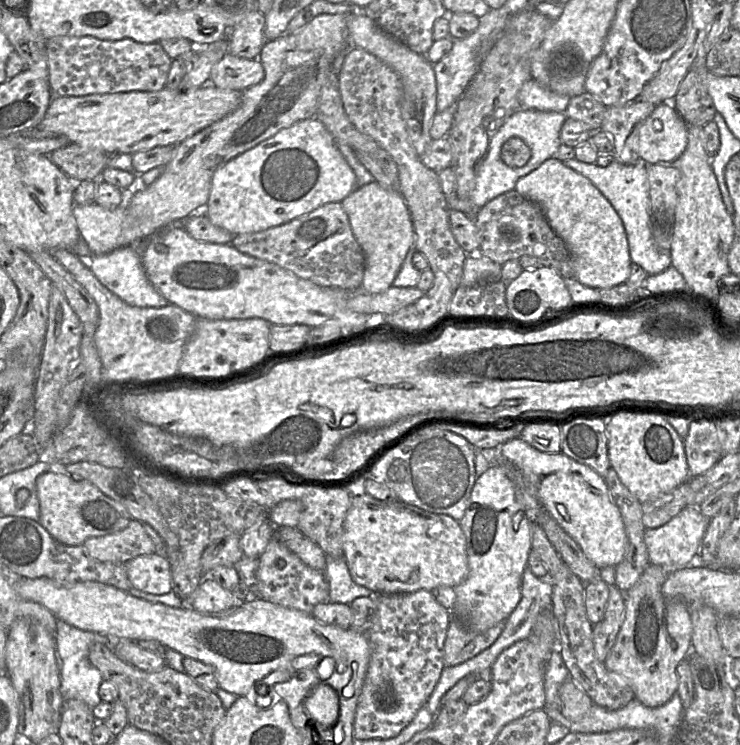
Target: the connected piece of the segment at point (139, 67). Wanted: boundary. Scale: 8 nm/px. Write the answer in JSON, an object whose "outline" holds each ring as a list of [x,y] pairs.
{"outline":[[[56,36],[47,40],[48,84],[54,96],[153,92],[165,87],[172,59],[159,42],[101,40],[93,36]]]}

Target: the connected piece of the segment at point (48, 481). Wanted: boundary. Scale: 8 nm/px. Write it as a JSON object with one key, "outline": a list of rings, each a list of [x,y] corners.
{"outline":[[[61,468],[41,474],[36,480],[36,489],[40,503],[39,523],[66,546],[80,546],[88,538],[119,532],[133,520],[125,507],[104,495],[92,483],[74,479]]]}

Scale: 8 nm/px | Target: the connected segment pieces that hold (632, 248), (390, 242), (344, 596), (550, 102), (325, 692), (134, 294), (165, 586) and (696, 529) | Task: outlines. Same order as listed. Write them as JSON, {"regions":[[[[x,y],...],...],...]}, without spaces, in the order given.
{"regions":[[[[575,158],[563,163],[588,178],[611,203],[624,225],[632,263],[642,267],[648,275],[657,275],[671,266],[670,251],[660,251],[653,238],[645,163],[640,161],[634,165],[625,165],[614,160],[607,167],[600,167],[596,163],[588,164]]],[[[373,181],[355,189],[341,203],[365,257],[362,291],[383,293],[392,286],[410,247],[415,245],[415,233],[405,200],[398,191],[387,190]]],[[[326,556],[326,568],[324,572],[329,582],[328,600],[330,602],[349,605],[358,597],[375,594],[368,588],[358,585],[353,581],[344,558]]],[[[530,79],[525,82],[519,91],[520,109],[534,109],[539,111],[566,111],[570,97],[550,91],[544,86]]],[[[318,685],[308,694],[304,708],[317,727],[329,729],[339,717],[338,693],[329,685]]],[[[80,237],[72,251],[81,260],[87,260],[96,278],[125,303],[139,308],[161,308],[170,305],[148,280],[139,252],[133,247],[123,247],[105,255],[95,256]]],[[[165,554],[138,556],[125,567],[132,588],[154,595],[172,591],[171,565]]],[[[687,506],[661,527],[646,529],[644,541],[650,563],[661,566],[667,572],[691,566],[705,566],[699,560],[699,551],[710,520],[701,513],[699,506]]]]}

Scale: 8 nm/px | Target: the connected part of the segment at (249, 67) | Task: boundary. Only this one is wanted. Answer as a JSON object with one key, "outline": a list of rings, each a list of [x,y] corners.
{"outline":[[[225,54],[213,65],[210,80],[219,89],[244,91],[261,82],[265,71],[260,61]]]}

